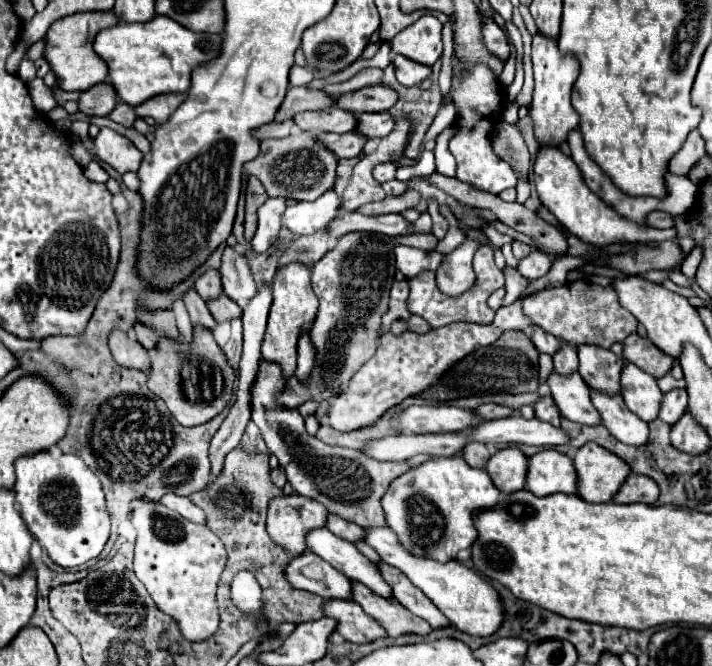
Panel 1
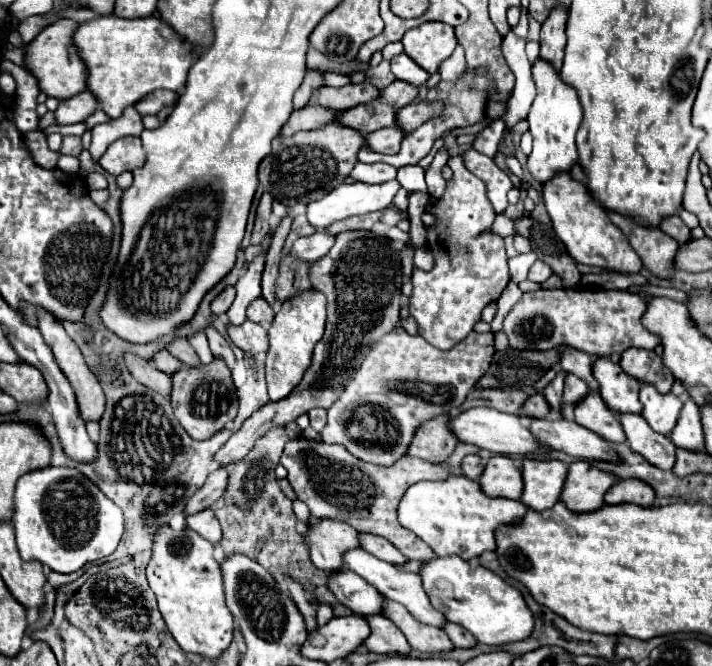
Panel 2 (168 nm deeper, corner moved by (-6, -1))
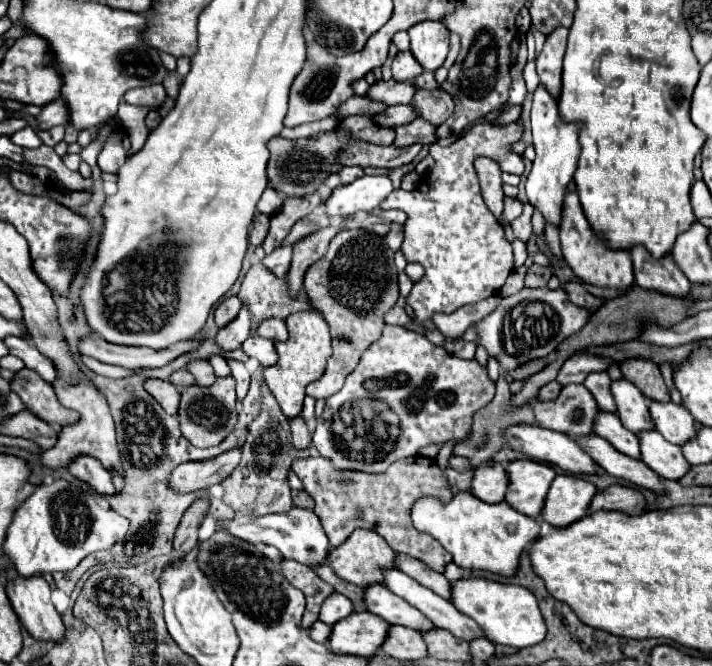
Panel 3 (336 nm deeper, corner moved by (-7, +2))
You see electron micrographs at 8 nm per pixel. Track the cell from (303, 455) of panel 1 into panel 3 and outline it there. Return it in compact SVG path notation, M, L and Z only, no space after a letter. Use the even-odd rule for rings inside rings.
M315 456L307 460L295 460L293 472L305 484L305 490L313 496L315 514L319 516L321 526L333 548L343 544L355 528L367 528L383 536L395 552L417 558L435 572L445 572L445 566L453 562L451 554L433 536L419 532L417 528L413 528L411 522L411 508L413 502L419 500L419 496L435 496L439 500L451 500L453 496L447 486L447 480L443 478L443 470L435 460L423 456L409 456L393 462L387 472L367 474L339 472L333 468L331 460Z

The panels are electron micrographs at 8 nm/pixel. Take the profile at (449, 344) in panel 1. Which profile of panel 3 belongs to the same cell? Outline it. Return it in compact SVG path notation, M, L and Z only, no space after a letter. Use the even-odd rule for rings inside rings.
M385 326L383 336L363 352L359 366L347 376L345 386L327 398L329 416L317 418L313 432L313 444L323 458L329 458L339 470L357 472L383 472L399 458L415 456L419 448L427 444L443 444L451 438L463 438L473 424L473 414L487 406L495 396L495 384L489 380L487 370L475 360L461 360L447 354L445 348L431 344L423 334L405 330L401 326ZM361 398L383 400L399 416L399 438L393 444L393 452L377 452L375 456L363 456L341 452L331 430L333 416L345 402Z

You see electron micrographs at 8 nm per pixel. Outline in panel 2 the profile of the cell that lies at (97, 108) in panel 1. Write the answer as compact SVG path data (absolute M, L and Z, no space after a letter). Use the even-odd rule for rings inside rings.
M82 91L66 101L60 101L56 109L56 121L60 125L80 123L80 121L86 121L96 109L98 109L98 99L94 99L90 91Z

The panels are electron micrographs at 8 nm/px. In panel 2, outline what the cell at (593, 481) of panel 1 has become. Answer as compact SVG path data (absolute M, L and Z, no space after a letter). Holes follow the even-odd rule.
M578 459L568 469L568 479L562 489L560 501L566 503L568 509L574 509L578 513L596 511L604 505L604 495L610 487L614 487L616 481L616 475L594 467L590 461Z

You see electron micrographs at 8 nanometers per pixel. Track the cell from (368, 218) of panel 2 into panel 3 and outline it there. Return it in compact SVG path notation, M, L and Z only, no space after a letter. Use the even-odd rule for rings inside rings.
M349 220L349 222L333 224L329 228L321 228L315 234L299 240L293 246L293 260L291 260L291 268L287 272L287 288L289 288L291 298L299 296L301 286L303 286L303 276L305 276L307 268L311 264L315 264L317 260L321 260L321 256L327 252L327 246L329 246L331 238L339 230L345 230L345 228L351 228L351 226L353 226L353 222Z

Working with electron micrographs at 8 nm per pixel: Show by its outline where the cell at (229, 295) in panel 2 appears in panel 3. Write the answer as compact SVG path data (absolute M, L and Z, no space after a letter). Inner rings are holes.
M231 296L227 300L223 300L217 310L215 310L215 322L219 328L223 328L223 324L229 324L231 320L235 320L235 316L239 314L241 310L241 302L237 296Z

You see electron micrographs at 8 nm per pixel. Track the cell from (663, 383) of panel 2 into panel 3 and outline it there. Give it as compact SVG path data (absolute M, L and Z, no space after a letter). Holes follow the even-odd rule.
M625 360L621 362L621 372L623 372L623 378L635 384L649 400L655 400L655 402L671 400L657 364L649 360Z

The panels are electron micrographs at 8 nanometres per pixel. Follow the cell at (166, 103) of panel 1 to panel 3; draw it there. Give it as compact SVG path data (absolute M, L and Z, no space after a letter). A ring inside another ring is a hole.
M151 84L151 86L143 86L143 88L133 88L123 98L125 98L127 104L155 106L155 104L161 104L167 98L167 94L165 94L161 84Z

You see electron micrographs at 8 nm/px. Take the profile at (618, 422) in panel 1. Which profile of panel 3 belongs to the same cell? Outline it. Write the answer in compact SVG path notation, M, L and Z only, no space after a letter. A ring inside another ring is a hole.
M641 432L639 434L641 442L641 454L643 462L657 472L665 480L681 480L683 474L691 470L691 464L687 464L683 452L675 444L667 444L659 432Z

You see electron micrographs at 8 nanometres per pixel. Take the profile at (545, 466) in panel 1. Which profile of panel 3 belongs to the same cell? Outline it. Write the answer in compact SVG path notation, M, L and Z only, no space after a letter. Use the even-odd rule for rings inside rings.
M519 458L507 464L505 468L509 478L509 488L505 494L505 502L519 510L521 514L537 518L545 504L547 490L557 476L555 470L547 464L539 464L535 460Z

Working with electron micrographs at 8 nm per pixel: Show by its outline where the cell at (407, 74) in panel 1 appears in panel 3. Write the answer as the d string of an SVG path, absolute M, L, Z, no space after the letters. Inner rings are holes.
M399 52L393 60L393 78L397 82L405 82L405 80L415 80L419 74L423 72L423 68L417 64L415 56L411 56L411 52Z

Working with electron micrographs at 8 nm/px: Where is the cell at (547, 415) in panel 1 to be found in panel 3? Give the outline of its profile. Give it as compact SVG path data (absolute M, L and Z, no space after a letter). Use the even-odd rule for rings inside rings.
M577 354L571 356L563 368L559 370L557 380L565 386L571 382L583 382L585 376L589 376L591 372L605 372L611 364L619 364L611 358L603 358L603 356L591 356L591 354Z

